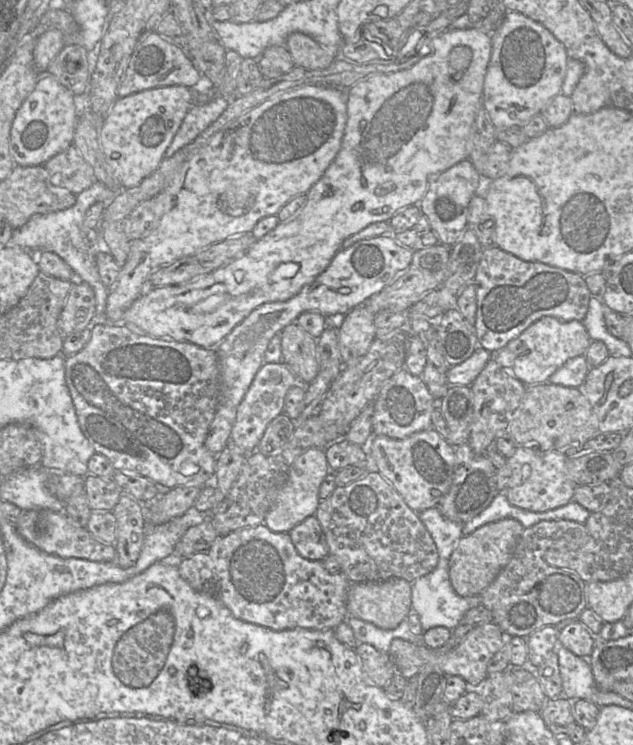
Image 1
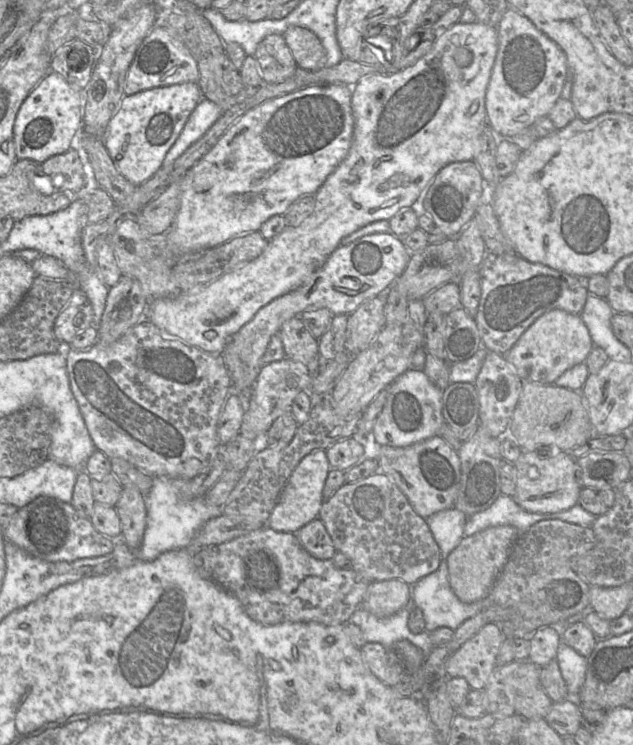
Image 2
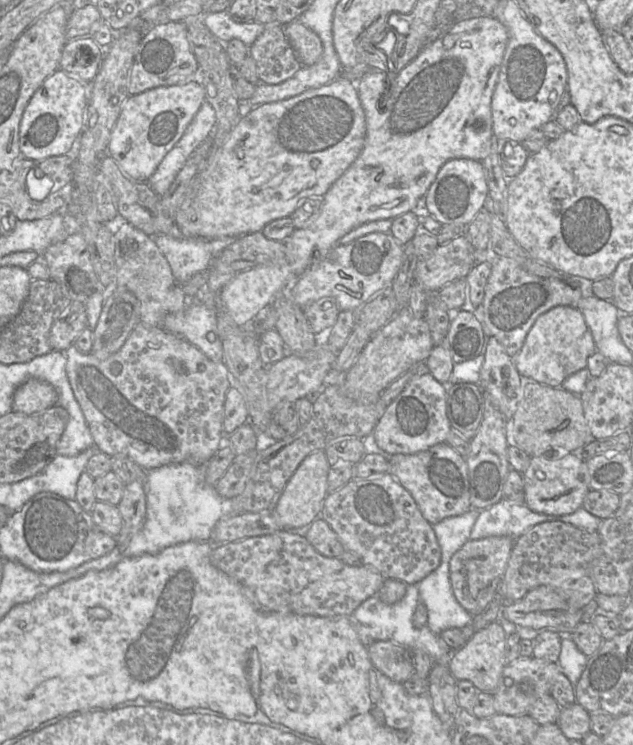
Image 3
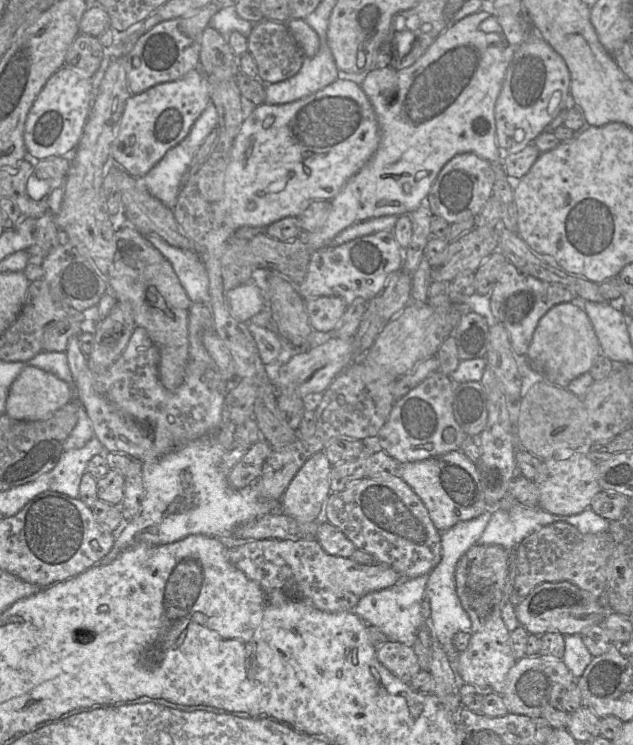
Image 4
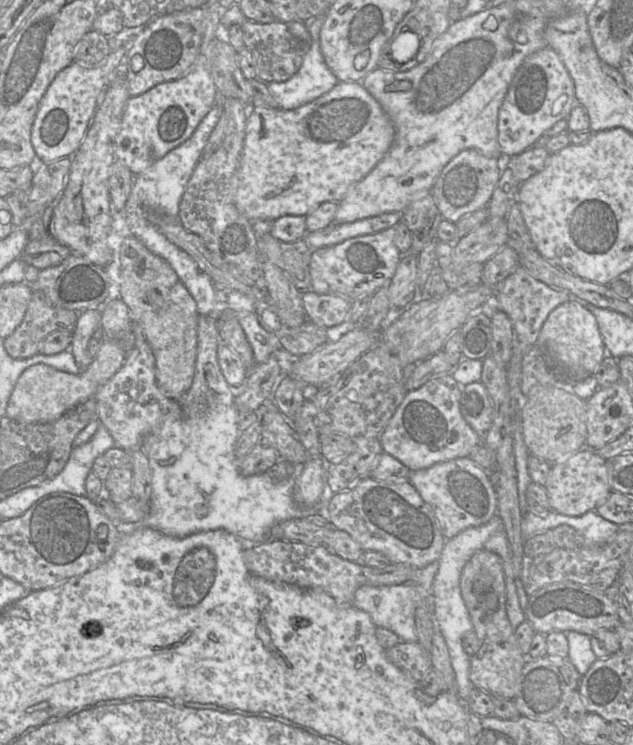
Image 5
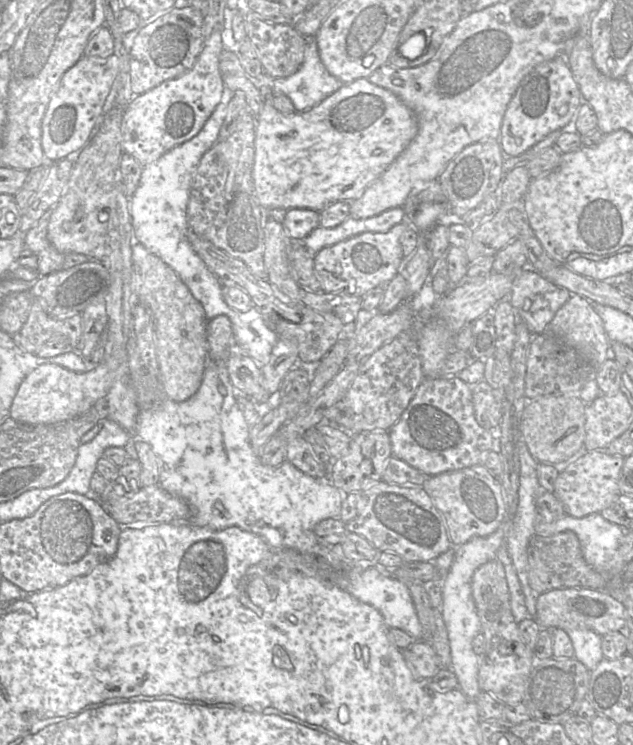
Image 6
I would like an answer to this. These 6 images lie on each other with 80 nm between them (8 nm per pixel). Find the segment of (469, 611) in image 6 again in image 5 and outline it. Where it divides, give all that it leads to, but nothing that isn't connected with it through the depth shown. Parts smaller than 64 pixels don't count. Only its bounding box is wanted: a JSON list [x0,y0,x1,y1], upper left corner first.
[432,514,503,701]

